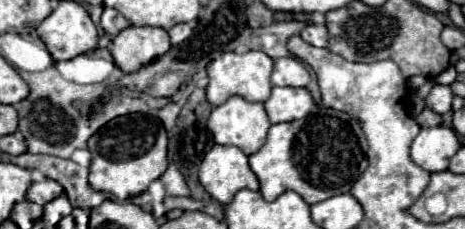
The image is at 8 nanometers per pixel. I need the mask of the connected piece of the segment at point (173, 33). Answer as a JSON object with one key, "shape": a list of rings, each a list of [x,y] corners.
{"shape":[[[178,23],[178,25],[174,25],[174,27],[168,31],[172,45],[180,45],[182,41],[186,41],[186,39],[190,37],[190,33],[192,33],[192,25],[190,25],[190,23]]]}

